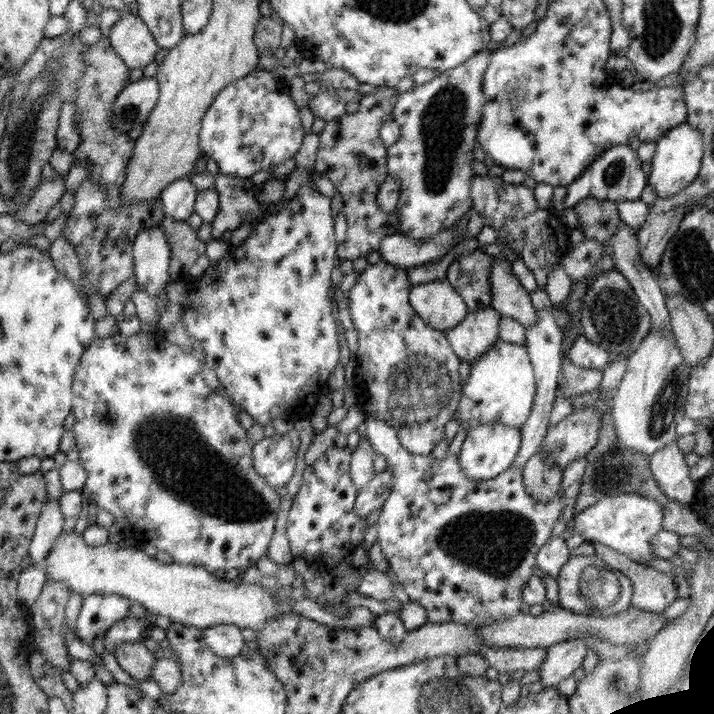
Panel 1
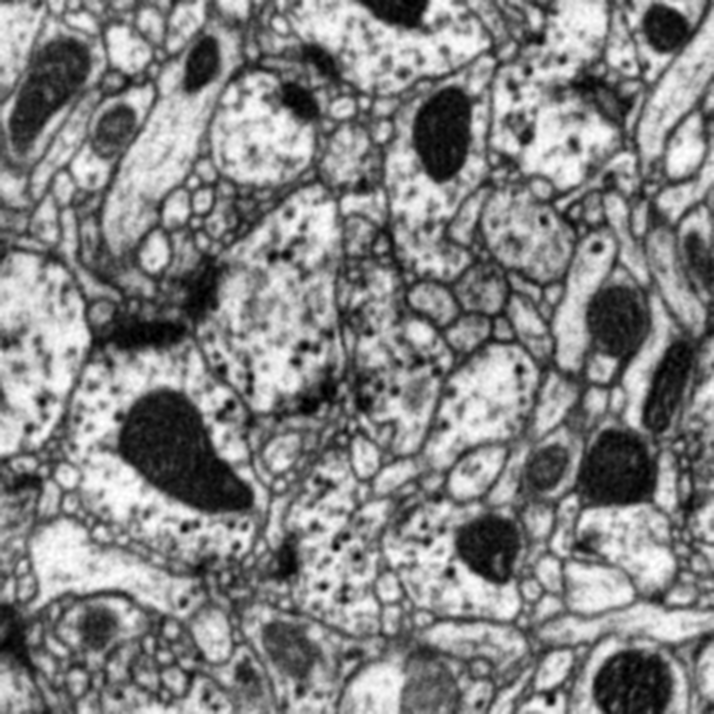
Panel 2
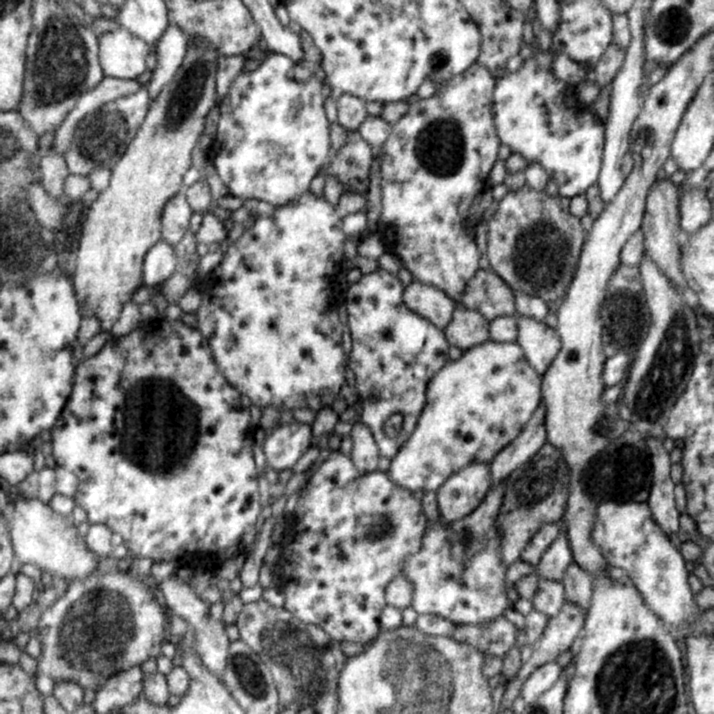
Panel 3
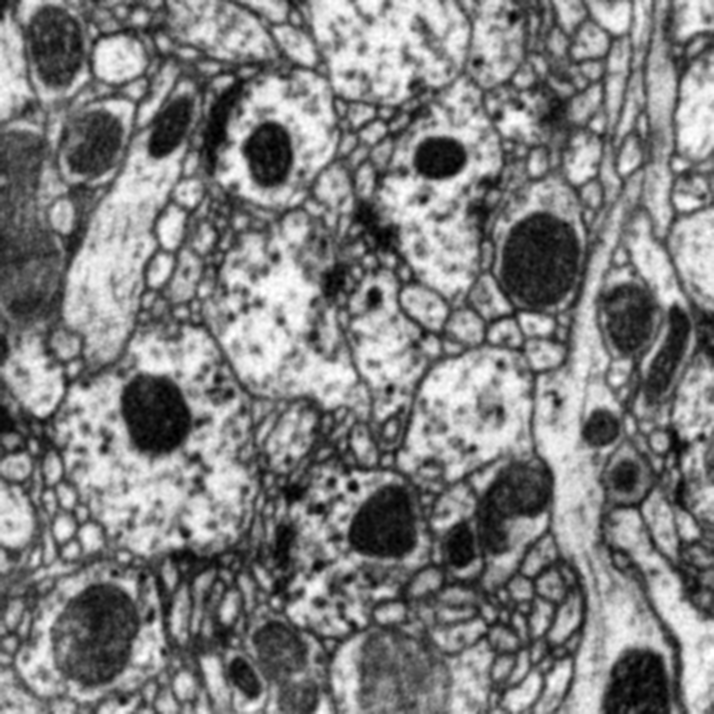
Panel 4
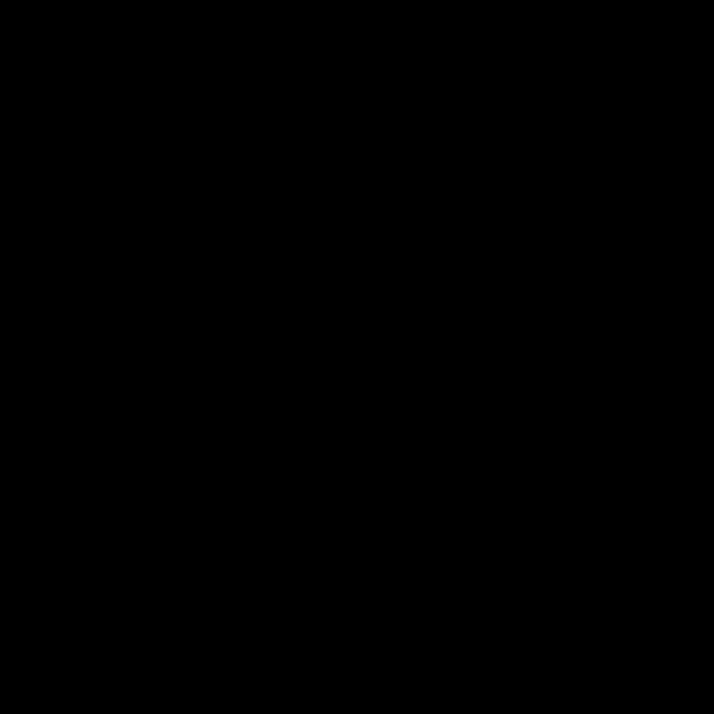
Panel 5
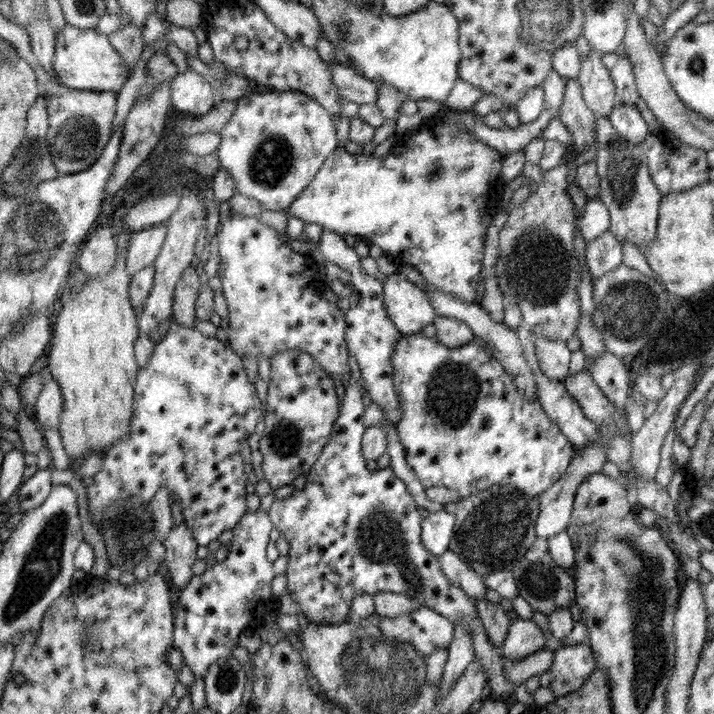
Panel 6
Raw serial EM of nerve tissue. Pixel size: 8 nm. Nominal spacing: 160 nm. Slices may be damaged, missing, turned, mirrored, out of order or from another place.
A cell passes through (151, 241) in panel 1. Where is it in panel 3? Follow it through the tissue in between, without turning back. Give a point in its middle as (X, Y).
(161, 265)

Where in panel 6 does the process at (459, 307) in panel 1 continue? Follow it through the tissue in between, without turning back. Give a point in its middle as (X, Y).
(409, 308)

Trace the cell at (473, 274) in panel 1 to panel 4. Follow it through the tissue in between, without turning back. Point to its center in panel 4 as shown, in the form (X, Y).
(488, 300)

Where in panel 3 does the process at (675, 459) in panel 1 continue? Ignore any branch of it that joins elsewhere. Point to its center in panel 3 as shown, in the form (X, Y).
(661, 499)

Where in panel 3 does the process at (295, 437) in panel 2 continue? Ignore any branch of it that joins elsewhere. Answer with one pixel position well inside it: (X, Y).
(287, 444)

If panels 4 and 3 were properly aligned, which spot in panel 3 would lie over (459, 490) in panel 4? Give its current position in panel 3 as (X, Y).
(459, 490)

